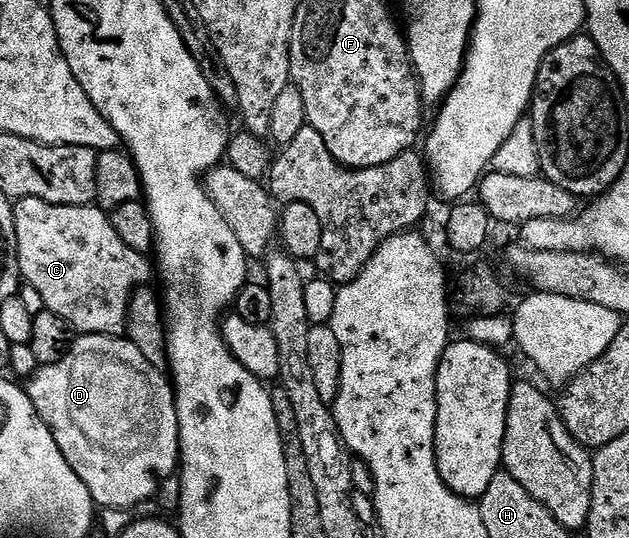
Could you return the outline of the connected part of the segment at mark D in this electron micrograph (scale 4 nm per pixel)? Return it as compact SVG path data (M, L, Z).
M85 334L71 343L71 351L57 364L39 366L26 383L27 395L41 420L53 432L57 448L81 476L96 507L127 510L147 502L167 477L180 469L179 420L175 388L164 371L153 368L125 336Z

